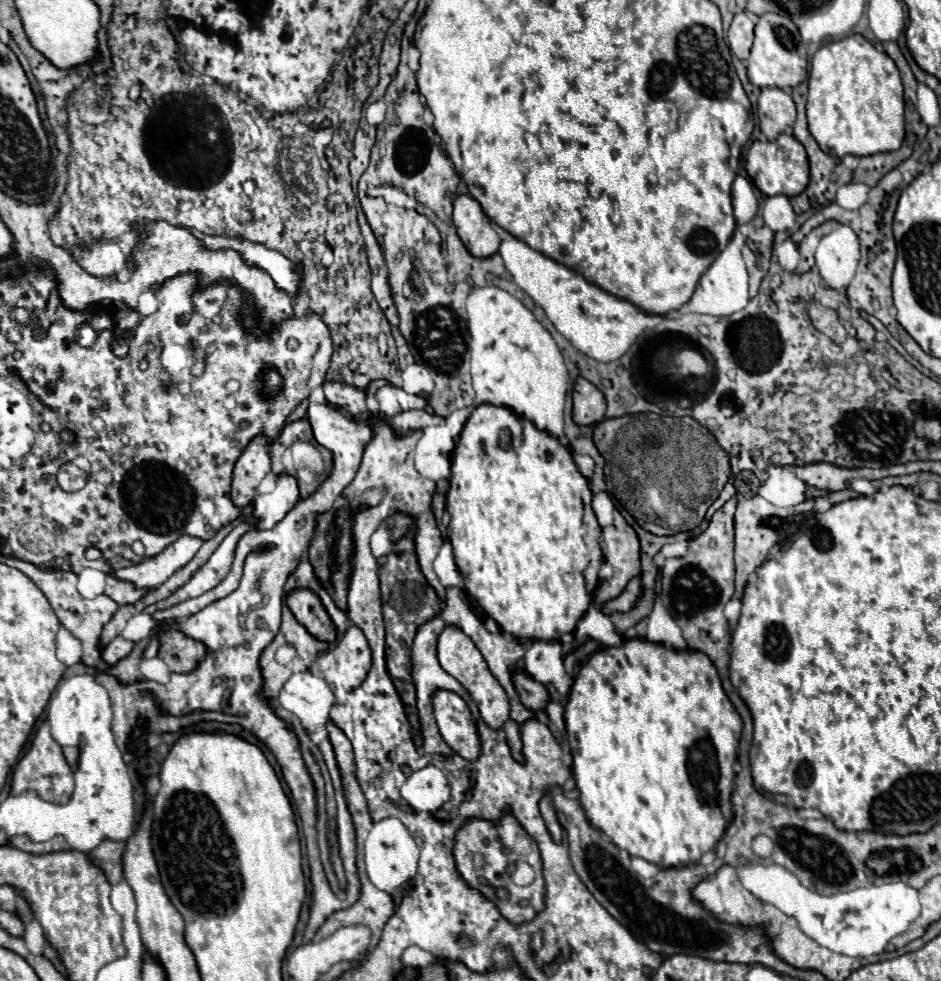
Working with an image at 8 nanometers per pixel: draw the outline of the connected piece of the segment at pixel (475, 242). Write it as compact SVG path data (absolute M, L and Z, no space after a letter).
M459 194L455 198L453 222L459 238L463 240L471 256L485 258L497 254L497 248L501 246L499 232L491 224L491 220L483 214L481 204L475 198L467 194Z

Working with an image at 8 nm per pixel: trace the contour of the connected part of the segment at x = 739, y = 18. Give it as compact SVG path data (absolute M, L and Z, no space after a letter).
M739 12L729 26L727 32L729 48L739 60L749 58L749 50L753 46L753 30L755 30L755 22L749 18L747 12Z

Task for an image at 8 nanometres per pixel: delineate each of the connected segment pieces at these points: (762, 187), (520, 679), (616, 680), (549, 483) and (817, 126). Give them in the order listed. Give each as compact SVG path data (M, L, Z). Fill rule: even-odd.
M785 132L773 142L753 142L747 154L745 170L763 196L775 196L775 194L797 196L805 190L809 182L809 162L805 148L801 142L797 142L793 136Z
M513 670L511 672L511 680L513 680L513 686L517 688L517 694L521 698L521 702L537 712L537 710L543 710L547 700L549 700L549 694L547 694L547 688L537 682L535 678L531 678L529 674L525 674L523 670Z
M629 638L629 640L623 640L619 646L611 646L611 648L595 652L579 668L573 680L573 686L569 690L567 704L565 704L565 730L567 730L567 742L573 756L571 774L579 790L579 802L585 810L587 820L597 830L607 834L613 844L627 850L631 856L639 856L657 866L669 868L669 866L683 866L691 860L699 860L705 852L713 850L719 844L719 840L725 834L725 828L729 826L733 818L733 810L731 810L731 792L733 792L733 776L735 776L733 762L737 758L735 752L737 752L741 728L743 728L741 716L733 708L731 700L725 696L717 670L713 668L713 662L709 660L709 656L705 656L703 652L693 652L691 648L675 650L675 648L667 648L663 644L655 644L641 638Z
M483 404L483 410L473 412L467 418L467 422L459 434L459 442L457 442L453 452L455 452L455 468L453 468L453 458L451 458L447 512L451 514L451 524L449 524L451 546L453 546L455 560L457 560L459 572L463 576L467 594L479 602L479 606L487 612L487 616L491 616L501 626L501 630L511 632L515 638L559 640L565 632L573 632L575 624L587 612L587 608L591 604L591 594L599 582L597 574L599 574L599 566L603 562L603 554L599 548L601 526L599 526L599 522L591 510L593 494L589 488L589 480L585 476L581 476L581 472L573 460L571 450L567 446L563 446L559 438L551 436L545 430L539 430L533 422L521 420L511 408L505 408L505 406L497 408L493 404Z
M853 34L825 44L813 56L807 122L811 136L825 154L843 158L847 154L871 156L897 150L905 136L903 106L903 84L897 66L863 36Z

